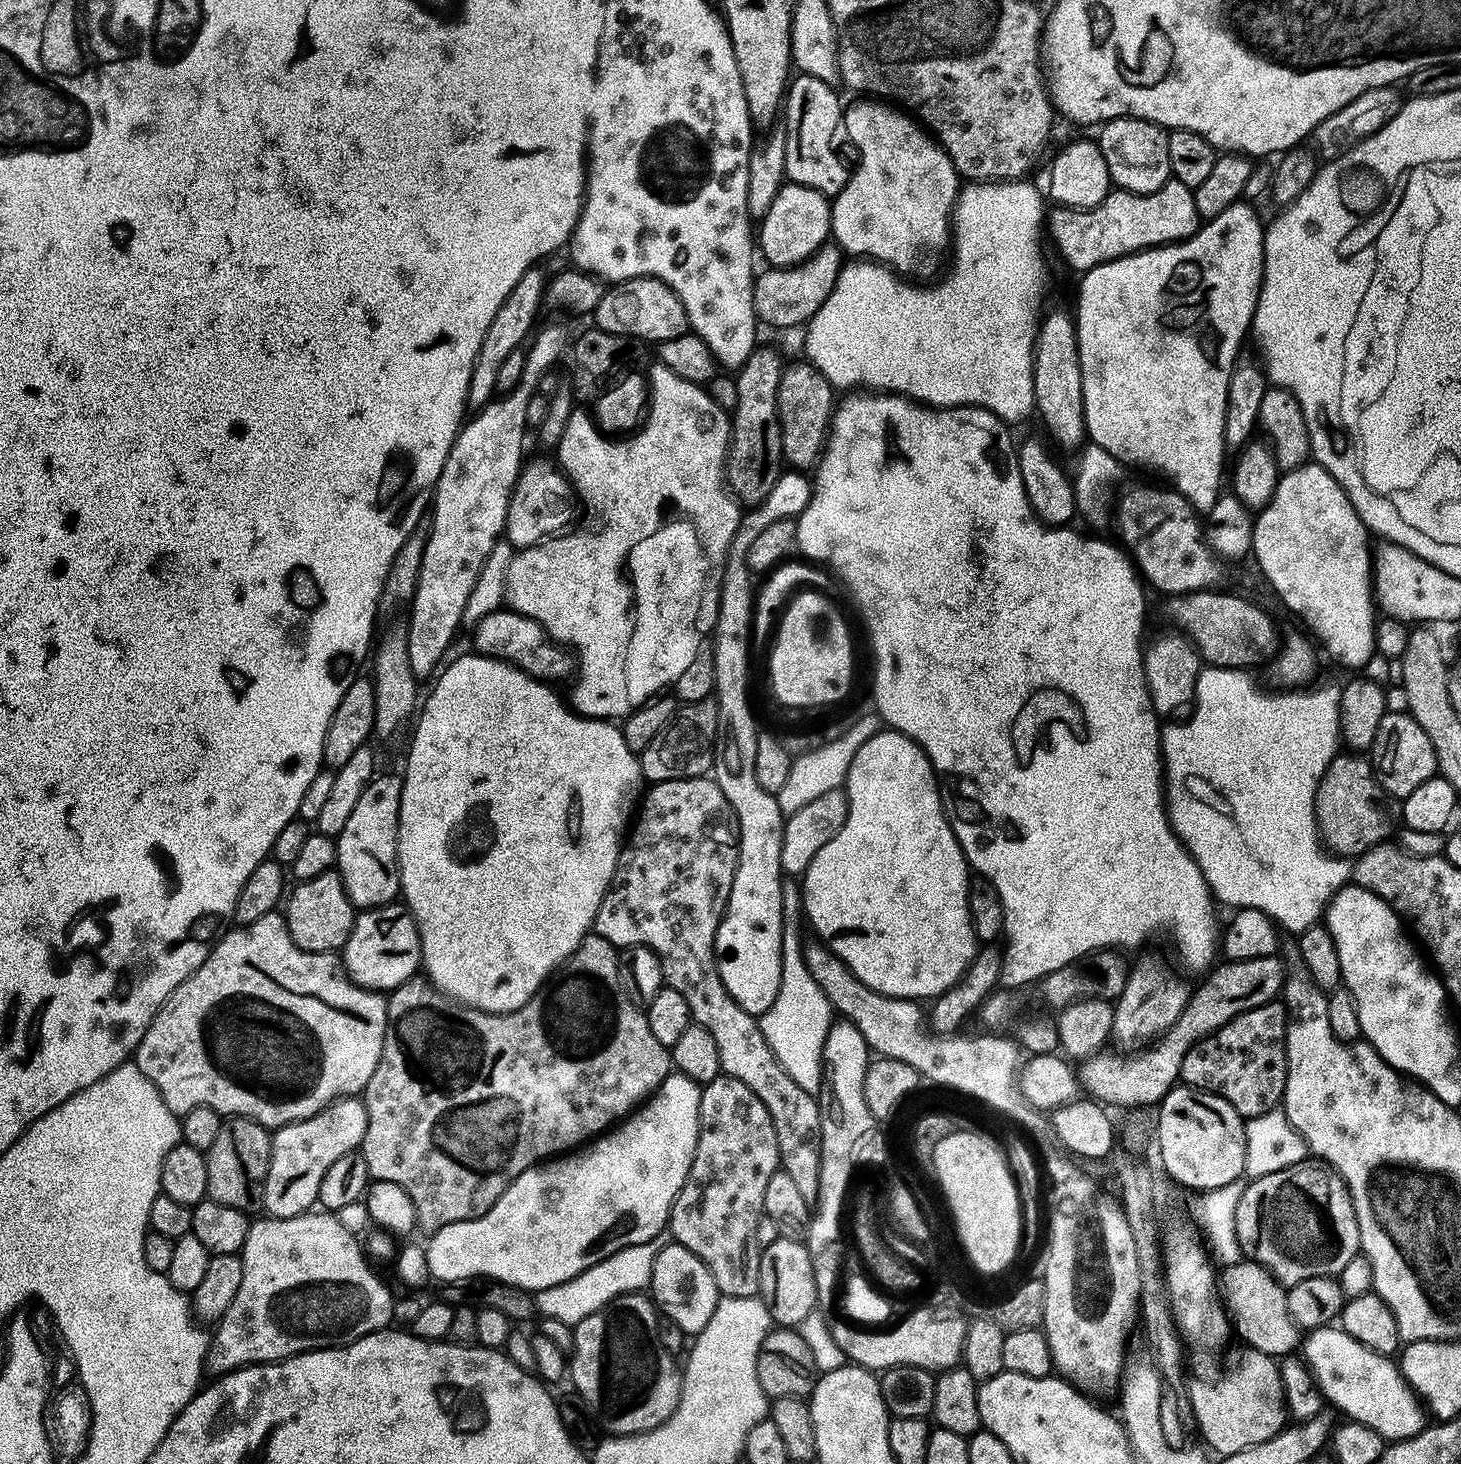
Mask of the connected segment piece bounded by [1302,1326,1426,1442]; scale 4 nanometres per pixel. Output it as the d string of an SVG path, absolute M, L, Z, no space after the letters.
M1325 1326L1313 1328L1303 1337L1302 1359L1312 1371L1312 1377L1316 1380L1316 1385L1320 1387L1320 1394L1325 1401L1337 1413L1345 1412L1349 1421L1357 1424L1370 1426L1370 1430L1378 1430L1385 1441L1395 1442L1405 1440L1411 1436L1416 1436L1426 1427L1426 1408L1419 1396L1413 1392L1412 1387L1404 1380L1404 1375L1400 1373L1400 1365L1392 1356L1384 1356L1381 1352L1370 1350L1362 1346L1350 1334L1346 1334L1339 1326Z

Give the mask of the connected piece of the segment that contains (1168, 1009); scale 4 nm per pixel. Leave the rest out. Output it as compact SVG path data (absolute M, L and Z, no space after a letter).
M1144 954L1138 957L1129 967L1122 994L1113 1005L1113 1043L1132 1048L1142 1040L1150 1042L1165 1035L1188 1005L1191 989L1190 984L1187 985L1174 973L1164 972L1164 962L1158 955Z

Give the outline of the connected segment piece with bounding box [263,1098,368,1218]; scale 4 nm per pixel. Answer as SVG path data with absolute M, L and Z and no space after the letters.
M341 1098L310 1118L275 1129L271 1133L270 1170L264 1183L263 1211L272 1218L294 1218L309 1211L319 1201L326 1170L330 1170L338 1158L363 1145L367 1121L363 1099Z

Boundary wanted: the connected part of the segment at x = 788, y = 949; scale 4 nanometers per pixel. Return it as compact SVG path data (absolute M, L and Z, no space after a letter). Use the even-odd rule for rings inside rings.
M789 927L782 934L782 982L778 986L778 998L774 998L774 1006L770 1006L770 1010L766 1010L764 1015L759 1017L760 1029L770 1050L786 1070L786 1074L790 1074L790 1078L794 1078L794 1082L798 1082L798 1086L802 1086L802 1090L813 1094L819 1093L819 1088L820 1091L822 1088L824 1043L833 1019L834 1009L828 1003L826 994L819 988L818 983L810 978L810 970L806 970L800 932L796 928Z

